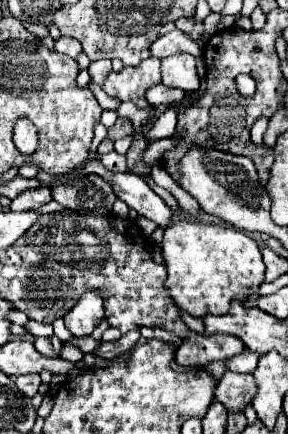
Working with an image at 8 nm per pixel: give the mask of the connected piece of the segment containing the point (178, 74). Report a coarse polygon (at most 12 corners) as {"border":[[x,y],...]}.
{"border":[[177,53],[161,61],[167,87],[199,89],[195,57]]}

